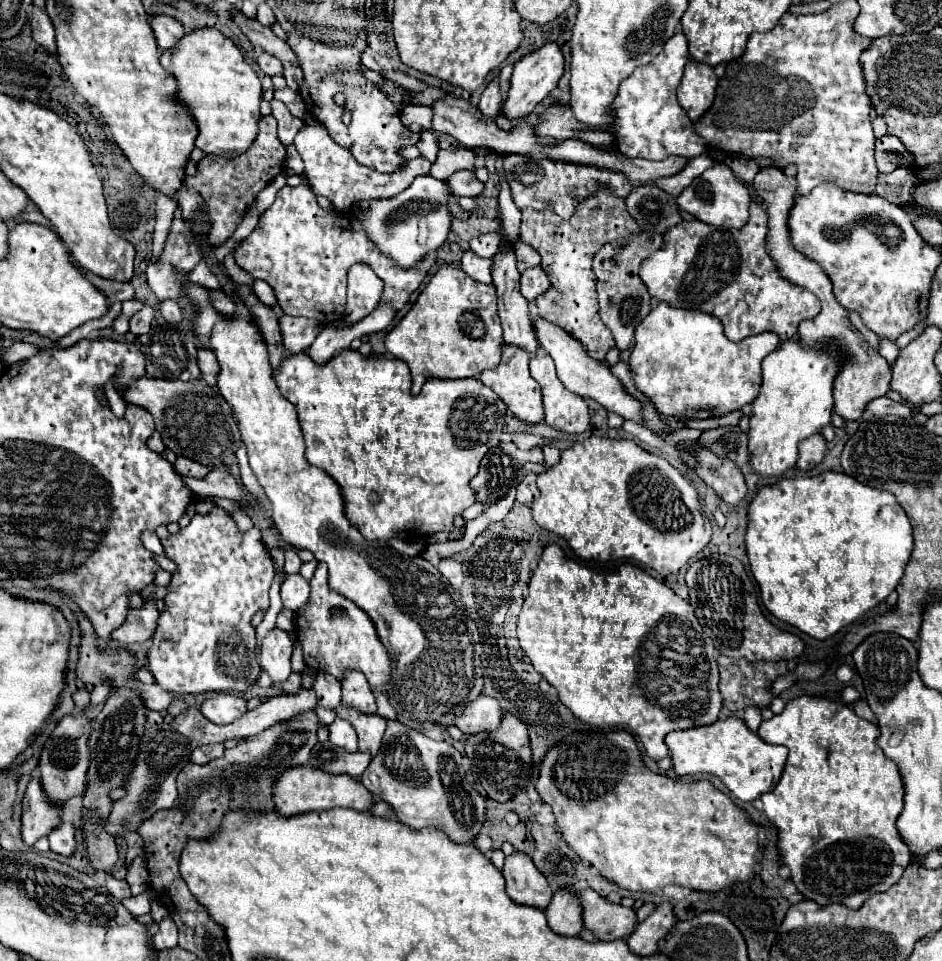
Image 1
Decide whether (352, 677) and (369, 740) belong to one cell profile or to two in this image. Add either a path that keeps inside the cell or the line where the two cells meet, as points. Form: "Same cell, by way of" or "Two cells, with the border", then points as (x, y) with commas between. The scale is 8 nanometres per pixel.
Two cells, with the border (342, 703), (344, 704), (344, 707), (356, 708), (356, 711), (366, 712), (369, 714), (377, 713)

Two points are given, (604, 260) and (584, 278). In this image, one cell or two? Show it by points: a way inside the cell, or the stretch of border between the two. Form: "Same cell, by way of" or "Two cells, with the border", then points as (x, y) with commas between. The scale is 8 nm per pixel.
Two cells, with the border (608, 328), (603, 324), (599, 316), (596, 291), (598, 282), (592, 269), (593, 258), (605, 244), (622, 237), (639, 235), (642, 230)

